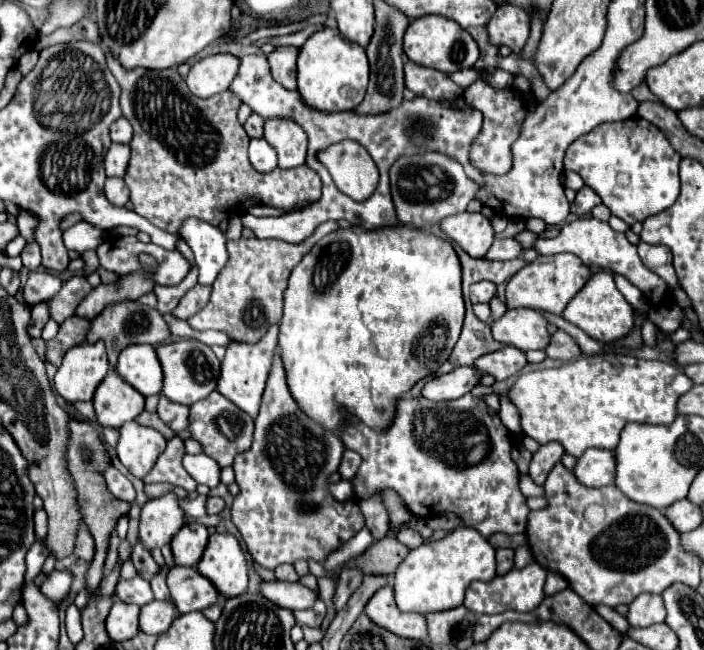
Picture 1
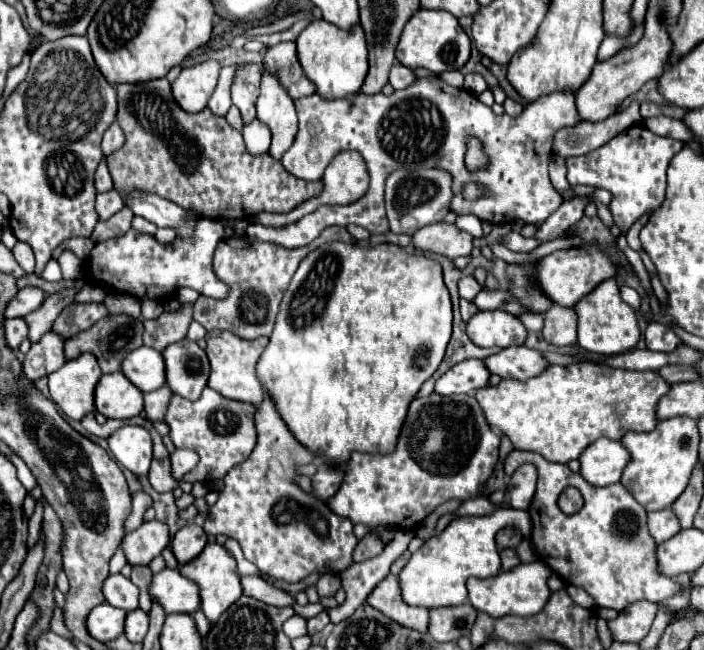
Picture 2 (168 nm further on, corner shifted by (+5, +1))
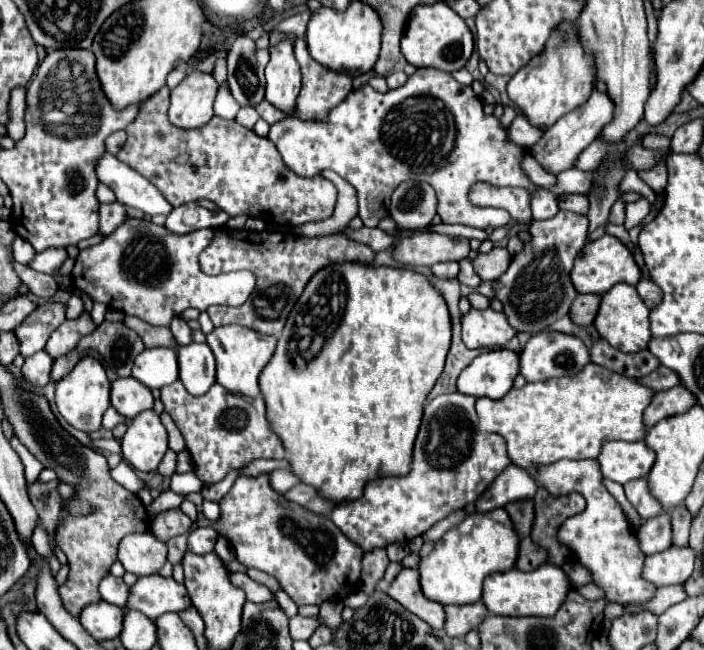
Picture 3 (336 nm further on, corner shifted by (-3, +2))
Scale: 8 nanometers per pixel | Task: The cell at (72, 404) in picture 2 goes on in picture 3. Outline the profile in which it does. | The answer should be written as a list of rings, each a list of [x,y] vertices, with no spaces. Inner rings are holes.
[[[83,357],[69,375],[65,375],[57,385],[55,385],[55,403],[57,411],[61,417],[75,429],[93,433],[101,427],[101,417],[105,409],[109,407],[109,391],[111,391],[111,381],[107,379],[105,367],[95,359],[95,357]]]

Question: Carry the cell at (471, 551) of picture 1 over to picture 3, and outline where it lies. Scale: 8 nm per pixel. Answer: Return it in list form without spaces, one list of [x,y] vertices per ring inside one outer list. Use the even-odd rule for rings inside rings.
[[[493,509],[487,513],[471,513],[459,525],[449,529],[433,547],[433,551],[421,559],[421,589],[423,595],[441,605],[465,605],[481,599],[483,579],[497,571],[509,571],[515,567],[519,555],[519,535],[505,509]]]

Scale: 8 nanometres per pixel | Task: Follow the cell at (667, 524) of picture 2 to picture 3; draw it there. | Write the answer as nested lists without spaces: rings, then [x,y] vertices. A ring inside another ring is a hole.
[[[659,513],[659,517],[647,519],[637,531],[639,547],[645,555],[653,555],[671,547],[671,517],[669,513]]]

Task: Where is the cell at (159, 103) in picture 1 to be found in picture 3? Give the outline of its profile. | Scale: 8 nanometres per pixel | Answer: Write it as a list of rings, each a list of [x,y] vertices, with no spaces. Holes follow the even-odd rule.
[[[163,87],[141,105],[139,117],[125,129],[127,143],[125,149],[117,153],[117,159],[127,163],[143,177],[147,177],[173,207],[199,199],[209,199],[231,217],[233,215],[259,217],[269,225],[285,225],[285,227],[323,221],[333,215],[337,201],[335,185],[331,185],[331,181],[323,179],[321,175],[301,177],[293,173],[283,163],[281,153],[267,137],[259,137],[255,131],[241,127],[237,121],[227,121],[221,117],[213,117],[207,125],[199,129],[175,129],[167,121],[167,101],[169,101],[169,89]]]

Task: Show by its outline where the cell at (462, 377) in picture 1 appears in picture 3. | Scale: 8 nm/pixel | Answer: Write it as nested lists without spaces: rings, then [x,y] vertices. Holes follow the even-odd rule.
[[[509,349],[487,351],[463,369],[457,381],[457,389],[473,397],[501,399],[513,387],[519,375],[519,353]]]

